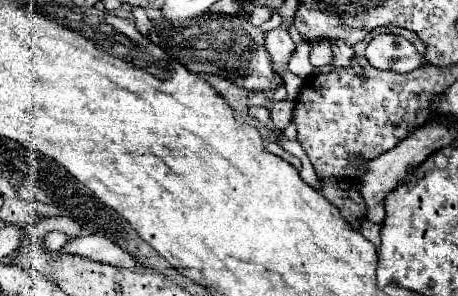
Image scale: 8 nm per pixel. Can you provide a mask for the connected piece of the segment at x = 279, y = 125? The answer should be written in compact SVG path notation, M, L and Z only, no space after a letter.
M289 98L283 100L283 102L275 102L275 106L271 110L271 120L273 120L273 124L275 124L277 130L283 130L291 122L293 108L295 108L295 102L289 100Z

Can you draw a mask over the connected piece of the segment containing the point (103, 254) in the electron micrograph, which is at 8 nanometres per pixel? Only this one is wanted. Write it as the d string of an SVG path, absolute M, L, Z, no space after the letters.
M91 234L91 236L79 236L75 240L69 240L61 252L65 254L77 254L85 256L91 260L99 260L105 264L115 264L119 268L129 268L129 270L139 270L139 262L129 254L119 248L111 238L103 234Z

